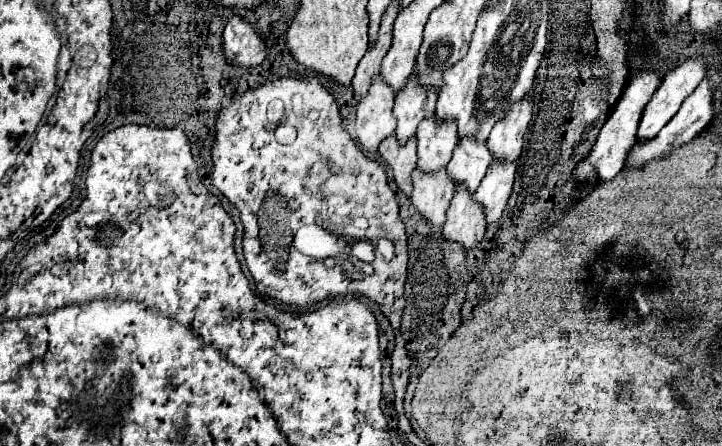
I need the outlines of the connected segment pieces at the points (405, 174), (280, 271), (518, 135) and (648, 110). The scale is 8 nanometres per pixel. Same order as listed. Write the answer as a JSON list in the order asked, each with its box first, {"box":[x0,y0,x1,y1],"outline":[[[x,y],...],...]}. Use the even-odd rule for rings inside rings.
[{"box":[379,135,417,197],"outline":[[[391,135],[391,139],[383,141],[379,145],[379,155],[385,161],[385,165],[389,165],[393,169],[393,179],[399,187],[399,191],[403,191],[407,197],[411,197],[411,171],[415,169],[417,163],[417,155],[415,155],[415,139],[411,139],[411,143],[407,143],[407,147],[399,147],[395,135]]]},{"box":[211,79,407,327],"outline":[[[275,79],[257,87],[255,91],[247,91],[221,111],[215,127],[217,141],[211,149],[211,179],[213,185],[229,199],[229,203],[237,207],[241,215],[241,223],[245,229],[243,255],[255,283],[259,283],[261,287],[269,287],[267,295],[273,297],[277,303],[293,307],[311,307],[333,295],[363,295],[375,301],[381,313],[389,319],[389,323],[397,327],[397,323],[401,323],[401,313],[405,307],[403,285],[407,277],[407,235],[405,225],[399,217],[399,205],[395,201],[395,193],[387,185],[383,165],[367,159],[349,137],[349,133],[341,127],[339,107],[319,83],[319,79]],[[279,125],[289,125],[295,131],[295,139],[291,139],[289,143],[281,143],[275,135]],[[349,209],[355,209],[355,215],[349,215]],[[333,215],[369,219],[371,229],[367,233],[367,239],[376,242],[375,259],[371,263],[375,271],[371,275],[363,273],[357,265],[345,259],[335,261],[333,267],[327,267],[323,259],[307,257],[293,247],[293,237],[299,227],[315,223],[319,217],[327,221]]]},{"box":[487,91,533,163],"outline":[[[529,91],[527,99],[517,103],[517,107],[511,107],[511,115],[507,115],[507,119],[499,121],[493,127],[487,139],[493,163],[513,163],[519,159],[523,147],[523,135],[527,131],[533,113],[531,101],[533,101],[533,91]]]},{"box":[637,57,705,141],"outline":[[[699,57],[687,59],[671,73],[667,73],[663,83],[651,97],[651,101],[645,105],[637,129],[637,141],[653,139],[675,117],[681,103],[697,89],[703,77],[705,77],[705,61]]]}]

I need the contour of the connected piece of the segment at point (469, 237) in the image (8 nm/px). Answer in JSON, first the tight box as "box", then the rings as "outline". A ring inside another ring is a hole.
{"box":[443,187,485,251],"outline":[[[457,187],[451,199],[451,207],[447,209],[443,237],[447,241],[459,243],[465,251],[469,251],[477,243],[481,243],[483,235],[485,235],[483,211],[479,211],[479,207],[471,203],[471,195],[467,195],[463,187]]]}

